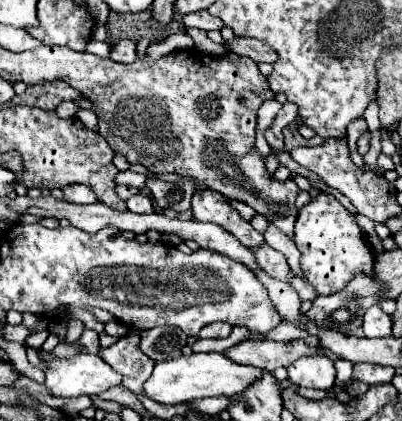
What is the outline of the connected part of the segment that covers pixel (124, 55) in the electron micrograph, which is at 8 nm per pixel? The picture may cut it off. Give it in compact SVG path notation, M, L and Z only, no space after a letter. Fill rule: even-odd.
M129 38L119 40L111 50L111 60L115 60L115 62L131 62L131 60L135 60L137 58L135 46L137 46L135 40L129 40Z

